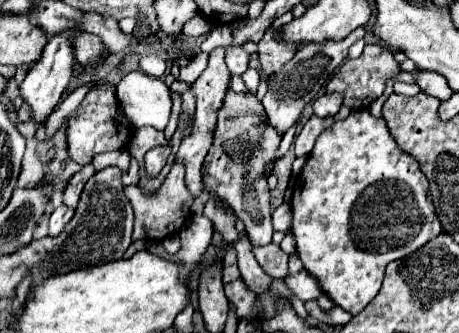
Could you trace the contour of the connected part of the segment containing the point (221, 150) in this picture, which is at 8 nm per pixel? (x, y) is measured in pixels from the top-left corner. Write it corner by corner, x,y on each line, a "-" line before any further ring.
226,93
224,107
218,115
214,143
204,161
202,177
204,185
214,195
222,197
228,207
242,219
252,245
268,245
272,241
274,231
270,213
270,189
264,177
264,167
272,161
280,139
282,137
266,125
264,107
254,93

